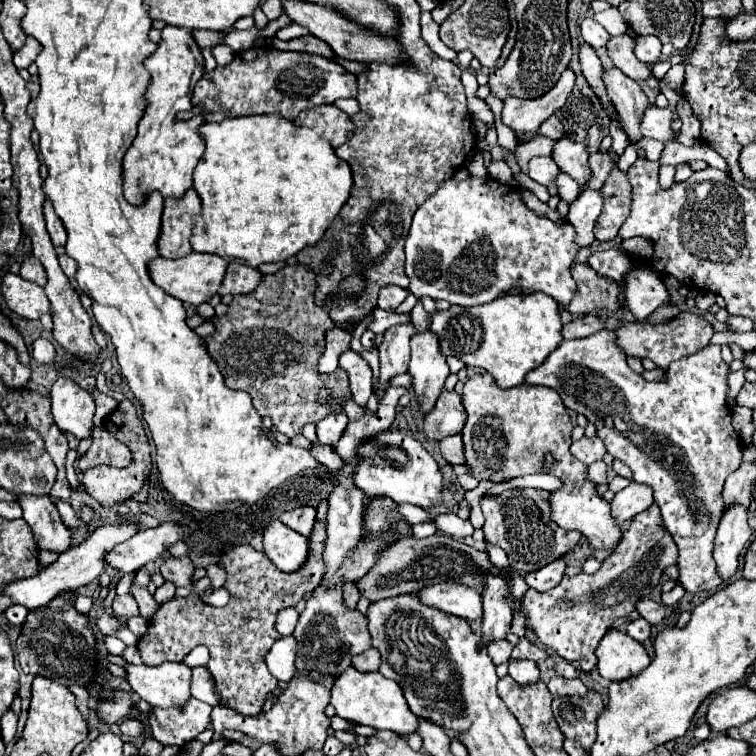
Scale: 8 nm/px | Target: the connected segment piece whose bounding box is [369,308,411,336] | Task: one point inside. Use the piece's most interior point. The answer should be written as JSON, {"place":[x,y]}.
{"place":[382,320]}

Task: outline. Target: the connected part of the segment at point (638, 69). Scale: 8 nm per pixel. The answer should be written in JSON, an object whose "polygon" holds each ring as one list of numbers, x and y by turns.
{"polygon":[[629,34,613,36,607,42,607,54,623,74,627,74,637,82,647,80,651,76,651,66,639,62,637,56,633,54,633,48,635,48,635,40]]}

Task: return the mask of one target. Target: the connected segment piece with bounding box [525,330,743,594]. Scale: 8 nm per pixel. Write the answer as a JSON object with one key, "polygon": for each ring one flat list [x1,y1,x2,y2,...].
{"polygon":[[599,330,597,334,581,340,563,340,561,346,525,378,525,384,557,390,569,410,587,416,587,420,595,424,597,436,603,440,607,452,627,464,637,482,653,488,653,498,661,508,663,524,679,548,679,584,683,584,691,594,715,590,723,584,723,578,715,572,713,558,715,532,723,514,721,492,727,476,741,466,743,458,743,444,731,424,731,410,725,402,729,390,727,378,729,366,721,358,721,346,709,344,691,356,671,362,665,380,647,382,641,374,631,372,627,356,623,348,619,348,617,336,611,330]]}

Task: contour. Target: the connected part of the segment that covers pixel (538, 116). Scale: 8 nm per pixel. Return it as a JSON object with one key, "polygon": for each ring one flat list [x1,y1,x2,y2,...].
{"polygon":[[567,68,561,74,559,82,545,96,539,96,535,100,519,100,515,96,509,96,503,106,503,122,515,132,519,140,523,140,527,134,537,134,541,122,565,104,573,86,575,72]]}

